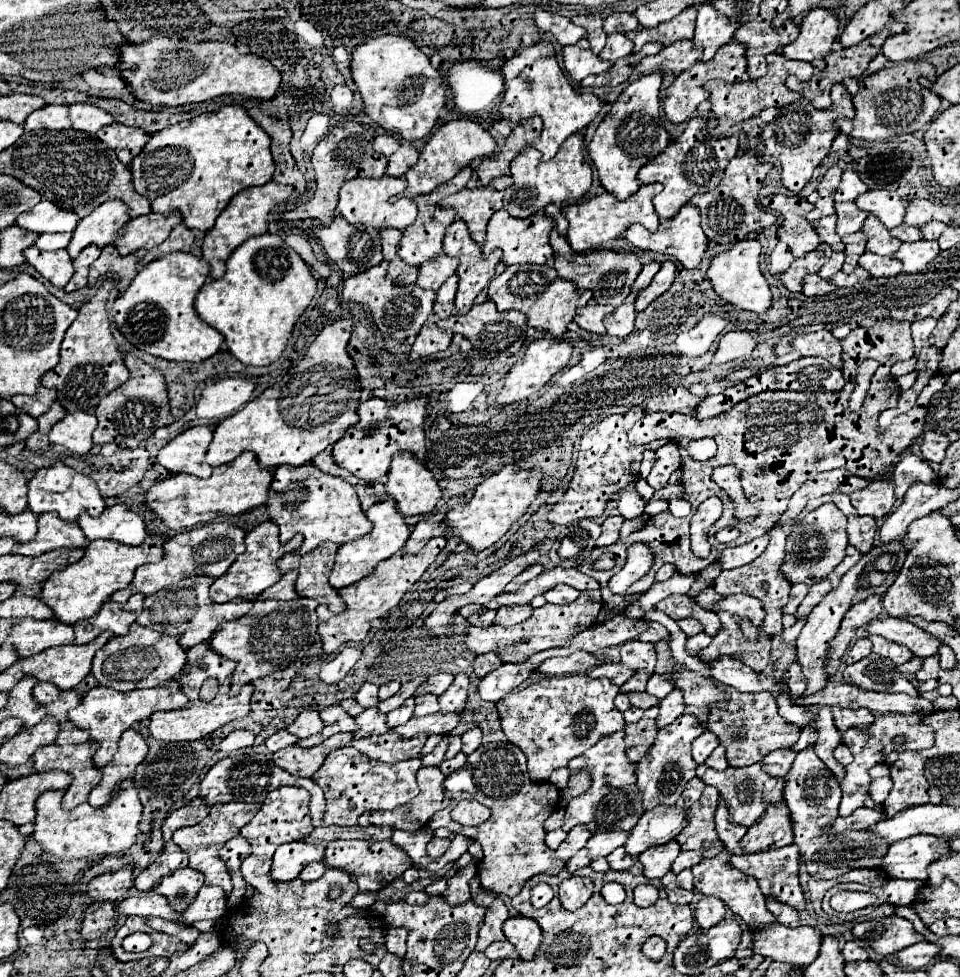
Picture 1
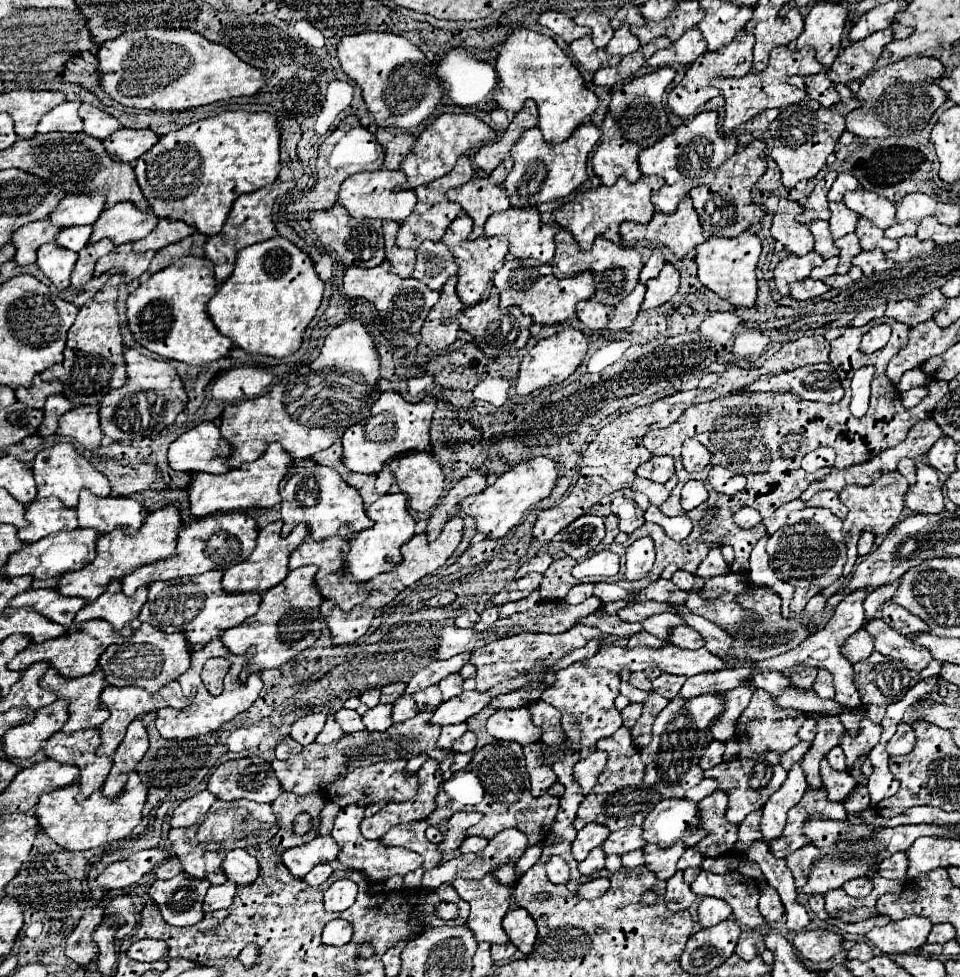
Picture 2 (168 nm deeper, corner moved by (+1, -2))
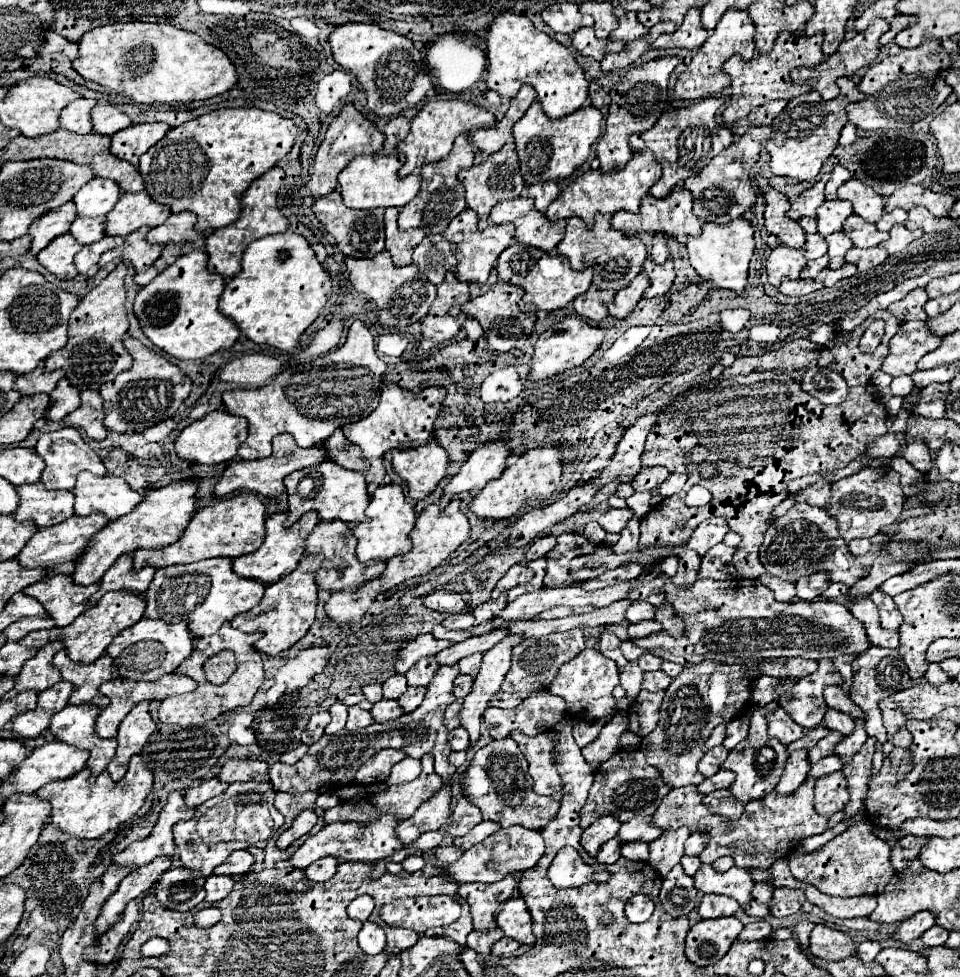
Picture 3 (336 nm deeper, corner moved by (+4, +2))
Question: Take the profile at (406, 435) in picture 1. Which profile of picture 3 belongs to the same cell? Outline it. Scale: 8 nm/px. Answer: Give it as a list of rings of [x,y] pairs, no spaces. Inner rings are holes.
[[[384,385],[380,391],[380,405],[358,423],[348,423],[342,427],[346,439],[360,447],[364,459],[378,459],[390,449],[412,449],[432,441],[434,419],[440,413],[440,403],[446,397],[444,387],[428,387],[420,393],[400,389],[398,385]]]

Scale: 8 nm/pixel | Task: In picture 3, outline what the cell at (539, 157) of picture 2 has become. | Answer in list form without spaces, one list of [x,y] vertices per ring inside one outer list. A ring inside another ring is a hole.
[[[536,101],[524,117],[514,125],[514,143],[518,151],[518,163],[520,173],[524,177],[524,185],[530,187],[534,183],[546,183],[546,181],[562,181],[570,177],[590,155],[592,143],[596,143],[600,135],[600,121],[602,113],[588,105],[580,111],[560,117],[556,121],[548,121],[540,103]]]

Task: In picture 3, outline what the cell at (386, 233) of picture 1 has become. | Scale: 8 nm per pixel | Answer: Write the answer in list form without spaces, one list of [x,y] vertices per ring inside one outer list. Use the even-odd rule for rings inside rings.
[[[386,209],[384,213],[384,223],[386,223],[386,251],[392,255],[392,261],[396,267],[404,267],[412,257],[414,247],[424,239],[424,231],[420,229],[408,229],[400,231],[396,225],[398,219],[398,209]]]

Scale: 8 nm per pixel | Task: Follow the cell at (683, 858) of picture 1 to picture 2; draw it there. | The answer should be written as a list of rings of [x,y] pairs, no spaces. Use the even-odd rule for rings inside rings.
[[[689,847],[689,849],[681,855],[681,859],[679,859],[677,867],[679,867],[679,869],[699,867],[699,865],[701,865],[701,861],[703,861],[703,855],[699,855],[699,851],[695,851],[695,849],[691,849],[691,847]]]

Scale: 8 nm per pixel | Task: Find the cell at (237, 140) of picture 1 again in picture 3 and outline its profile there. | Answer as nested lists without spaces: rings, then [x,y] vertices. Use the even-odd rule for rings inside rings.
[[[256,107],[250,109],[218,109],[206,115],[200,115],[192,121],[182,123],[180,127],[170,129],[164,139],[160,139],[156,145],[150,147],[140,157],[138,171],[144,179],[148,195],[160,203],[170,207],[172,213],[182,213],[182,211],[192,211],[198,217],[196,229],[220,229],[230,225],[238,213],[240,213],[240,199],[246,193],[246,189],[256,181],[260,175],[270,171],[276,161],[286,157],[290,151],[296,135],[300,133],[300,127],[294,125],[294,121],[278,117],[276,113],[262,111]]]

